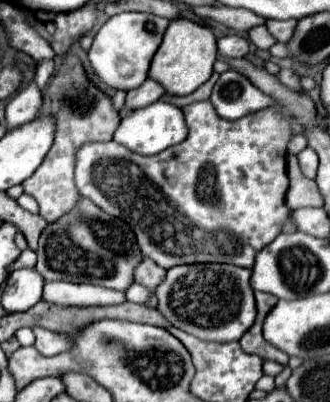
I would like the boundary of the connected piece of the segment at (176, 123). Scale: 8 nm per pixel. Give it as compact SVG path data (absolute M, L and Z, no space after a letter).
M156 101L144 109L136 109L132 113L128 113L116 133L114 133L114 141L124 145L126 149L134 151L134 153L142 153L142 155L156 155L180 141L184 141L188 135L188 129L186 129L186 121L184 121L184 115L182 115L182 109L172 105L172 103L166 103L166 101Z

